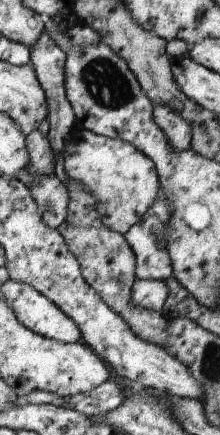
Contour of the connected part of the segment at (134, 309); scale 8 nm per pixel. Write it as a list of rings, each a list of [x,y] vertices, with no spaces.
[[[68,175],[67,178],[69,186],[67,188],[69,195],[67,216],[57,230],[63,235],[69,253],[78,260],[82,277],[96,293],[100,294],[112,311],[123,317],[138,337],[145,342],[165,347],[167,340],[165,327],[168,326],[166,318],[160,312],[141,308],[131,301],[131,289],[137,277],[135,253],[130,244],[126,241],[124,234],[106,227],[98,217],[94,194],[82,182],[73,180]]]

